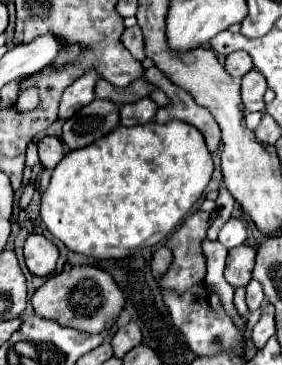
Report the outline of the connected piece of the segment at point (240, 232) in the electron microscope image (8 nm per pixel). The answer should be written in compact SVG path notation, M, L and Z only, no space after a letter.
M228 220L218 234L218 242L226 250L232 250L234 246L244 244L244 240L246 240L246 226L242 224L242 220Z

